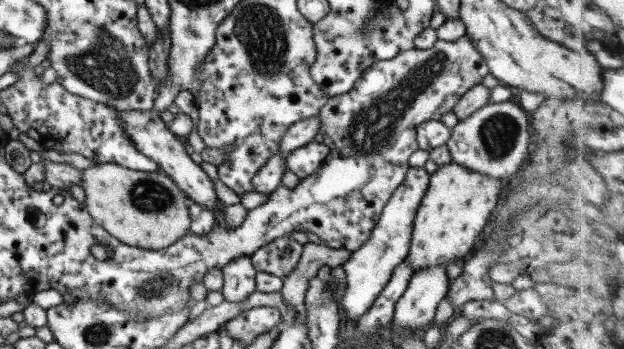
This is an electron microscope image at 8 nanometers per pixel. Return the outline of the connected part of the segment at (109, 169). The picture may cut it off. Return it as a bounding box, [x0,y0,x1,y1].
[81,163,191,250]

